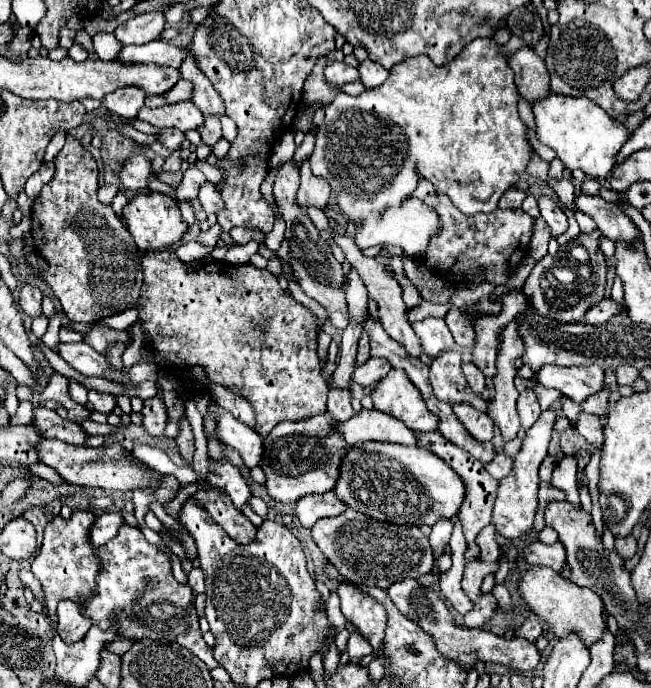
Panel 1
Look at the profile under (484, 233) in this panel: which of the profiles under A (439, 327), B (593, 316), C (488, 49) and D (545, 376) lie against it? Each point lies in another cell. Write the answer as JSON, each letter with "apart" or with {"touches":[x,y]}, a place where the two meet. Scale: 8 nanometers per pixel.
{"A":"apart","B":"apart","C":{"touches":[437,212]},"D":"apart"}

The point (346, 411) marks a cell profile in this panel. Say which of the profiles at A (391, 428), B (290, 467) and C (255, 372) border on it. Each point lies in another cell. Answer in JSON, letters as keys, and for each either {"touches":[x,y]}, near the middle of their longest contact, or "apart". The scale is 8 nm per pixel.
{"A":{"touches":[345,419]},"B":{"touches":[330,415]},"C":{"touches":[327,395]}}

